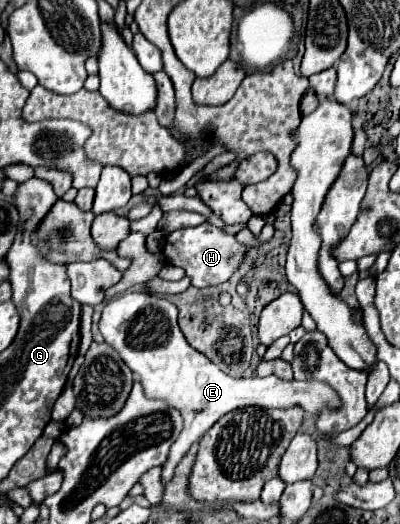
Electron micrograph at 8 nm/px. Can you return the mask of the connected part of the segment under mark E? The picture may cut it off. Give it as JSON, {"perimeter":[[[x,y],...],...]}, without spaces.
{"perimeter":[[[123,293],[111,299],[99,321],[99,331],[107,345],[111,345],[127,367],[137,375],[143,385],[143,393],[149,399],[161,399],[169,407],[177,409],[183,417],[183,431],[169,449],[169,457],[163,463],[161,483],[167,485],[179,461],[189,453],[191,445],[203,437],[225,413],[247,405],[259,405],[265,409],[287,409],[301,405],[305,411],[317,415],[323,405],[337,407],[335,391],[317,381],[283,381],[275,375],[269,377],[231,377],[223,373],[207,355],[193,349],[183,337],[177,325],[177,307],[165,299],[147,293]]]}

